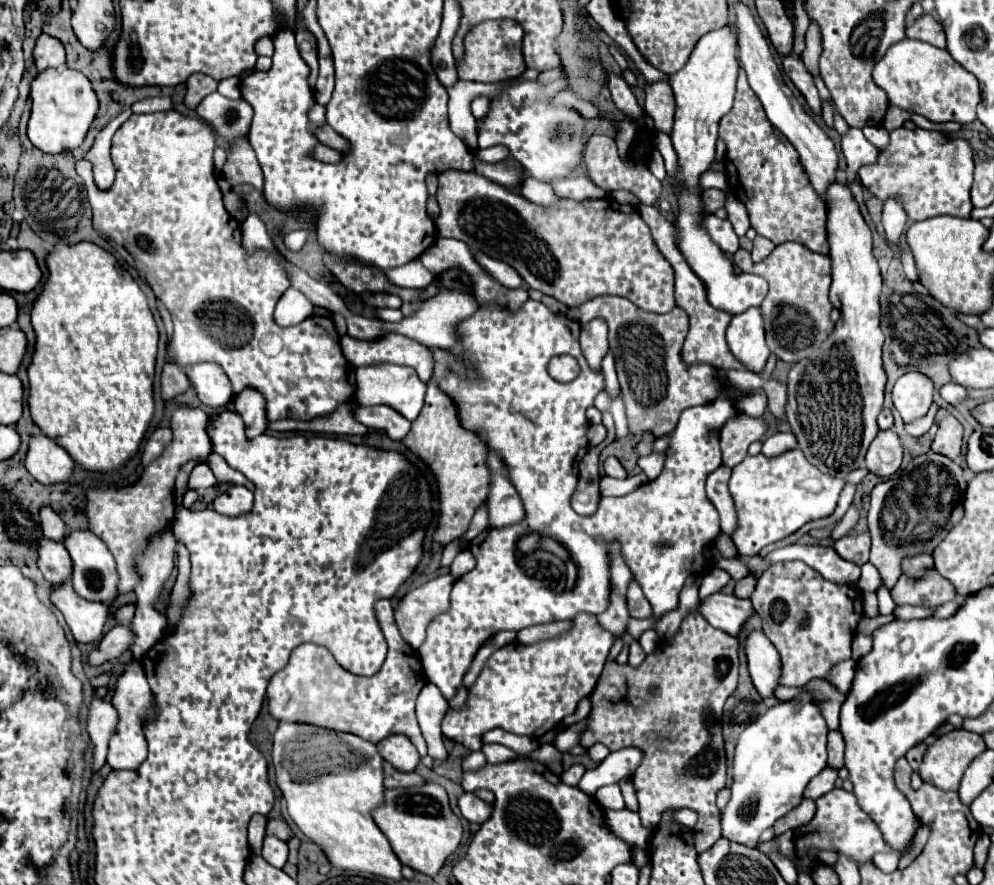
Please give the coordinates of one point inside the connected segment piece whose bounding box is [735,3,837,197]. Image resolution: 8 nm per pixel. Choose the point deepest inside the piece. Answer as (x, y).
(818, 157)

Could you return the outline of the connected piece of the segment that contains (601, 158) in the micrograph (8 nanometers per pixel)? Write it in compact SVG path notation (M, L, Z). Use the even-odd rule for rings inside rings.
M639 127L637 133L637 141L635 145L629 149L627 157L619 157L619 151L615 147L615 141L607 135L591 135L591 139L587 141L587 149L585 149L585 175L601 189L613 193L613 191L629 191L633 193L641 203L645 205L655 205L661 197L663 191L663 183L649 171L649 155L653 151L653 141L655 141L655 129L649 127Z

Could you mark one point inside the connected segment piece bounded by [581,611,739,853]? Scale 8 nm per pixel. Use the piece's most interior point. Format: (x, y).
(671, 706)

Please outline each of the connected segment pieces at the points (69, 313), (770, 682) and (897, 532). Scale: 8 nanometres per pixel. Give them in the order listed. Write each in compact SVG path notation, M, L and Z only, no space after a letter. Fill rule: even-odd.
M93 243L57 245L47 257L47 267L49 281L31 311L37 333L33 361L27 369L31 417L41 433L57 441L83 469L115 471L137 455L155 413L153 379L159 331L143 291L105 249Z
M759 631L751 633L745 643L745 653L749 661L749 673L753 685L761 693L761 697L773 697L777 685L777 677L781 677L781 655L775 645Z
M935 453L915 457L905 469L899 469L887 481L871 491L871 507L867 513L871 533L871 563L879 569L885 585L891 589L901 575L901 561L915 553L933 553L935 547L963 517L965 481L959 479L963 469L951 459ZM915 513L915 521L911 515Z

